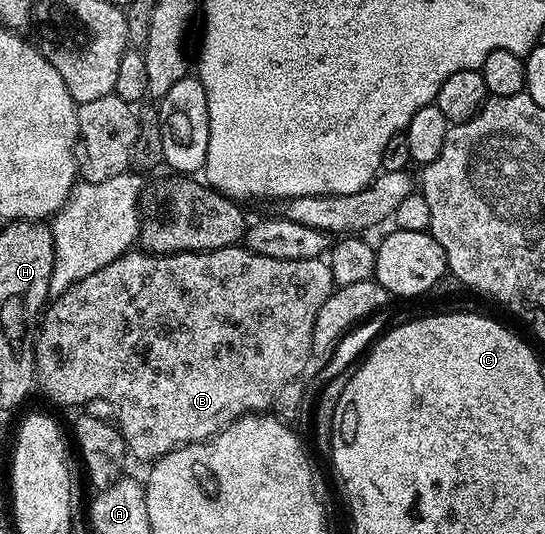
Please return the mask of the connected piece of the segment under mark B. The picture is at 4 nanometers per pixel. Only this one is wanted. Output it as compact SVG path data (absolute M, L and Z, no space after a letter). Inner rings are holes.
M243 244L226 246L220 250L198 250L162 256L146 253L139 248L132 249L113 260L113 264L105 264L105 268L93 272L93 276L85 276L85 280L73 284L46 307L38 327L39 339L33 342L38 389L43 389L44 396L59 406L83 408L87 402L98 398L111 402L117 411L117 425L130 457L139 462L147 462L146 464L154 463L156 458L165 457L170 450L176 450L179 446L203 442L213 437L244 414L270 411L275 405L277 392L281 392L285 384L296 381L300 377L299 373L302 375L308 362L312 361L313 320L317 320L317 311L321 304L325 304L334 286L330 265L323 258L273 260L273 256L261 256Z

